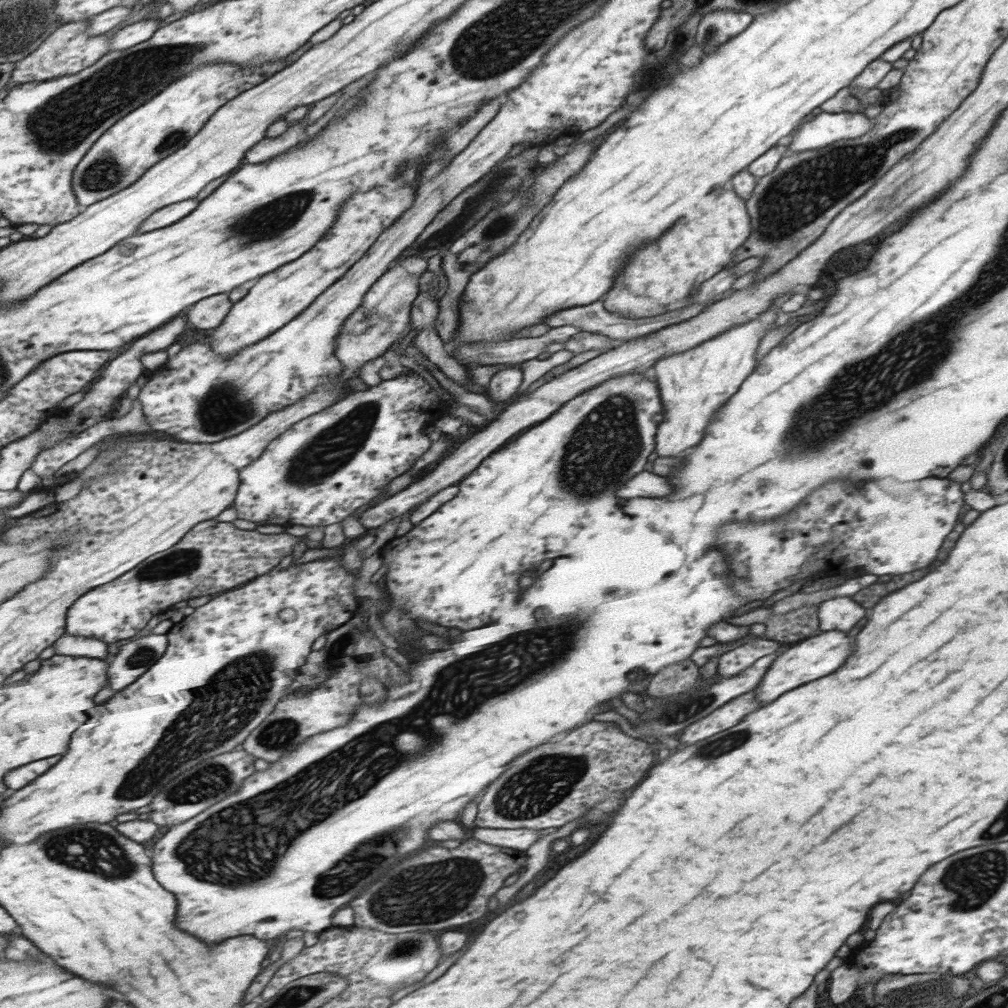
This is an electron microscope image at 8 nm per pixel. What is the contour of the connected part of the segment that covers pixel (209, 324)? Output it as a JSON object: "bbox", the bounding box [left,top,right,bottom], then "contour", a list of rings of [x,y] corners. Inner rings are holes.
{"bbox":[189,294,233,332],"contour":[[[229,294],[211,296],[211,298],[201,300],[197,308],[189,310],[189,320],[196,328],[211,332],[223,323],[231,308],[233,308],[233,302],[229,300]]]}

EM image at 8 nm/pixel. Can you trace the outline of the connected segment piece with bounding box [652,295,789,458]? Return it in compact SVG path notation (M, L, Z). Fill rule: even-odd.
M788 296L775 302L767 311L762 311L753 320L747 320L745 324L729 328L704 343L697 344L689 350L665 356L653 362L652 371L655 374L655 382L658 385L659 396L663 404L663 422L657 430L657 456L659 458L673 458L679 452L697 446L703 438L701 432L715 418L715 414L725 406L737 392L739 384L745 380L745 376L753 370L753 354L757 348L759 338L765 334L765 330L771 328L769 322L775 320L775 307L779 311L779 303L787 300Z

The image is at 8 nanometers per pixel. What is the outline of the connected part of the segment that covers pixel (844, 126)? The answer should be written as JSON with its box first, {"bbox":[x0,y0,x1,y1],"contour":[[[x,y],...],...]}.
{"bbox":[789,109,872,152],"contour":[[[823,109],[809,121],[795,128],[789,150],[803,152],[829,146],[839,140],[859,138],[872,128],[872,120],[863,112],[827,114]]]}

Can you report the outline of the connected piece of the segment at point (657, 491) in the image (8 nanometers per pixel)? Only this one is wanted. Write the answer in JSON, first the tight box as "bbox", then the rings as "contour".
{"bbox":[617,472,673,498],"contour":[[[639,472],[633,480],[623,484],[617,492],[621,498],[665,498],[673,492],[671,484],[667,484],[665,478],[649,474],[649,472]]]}

